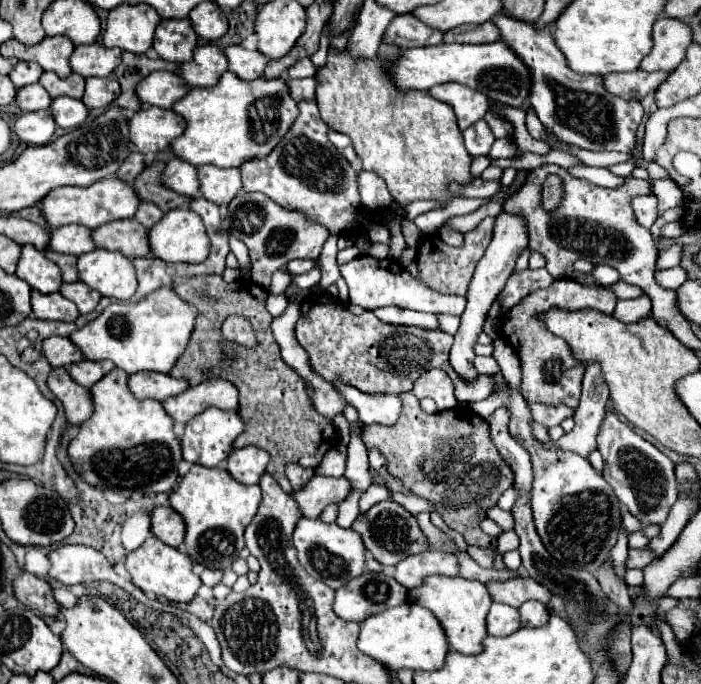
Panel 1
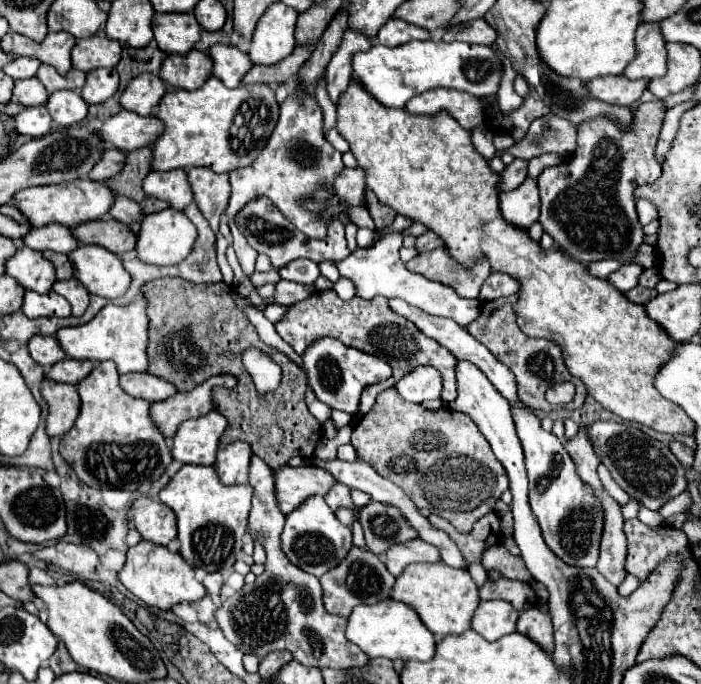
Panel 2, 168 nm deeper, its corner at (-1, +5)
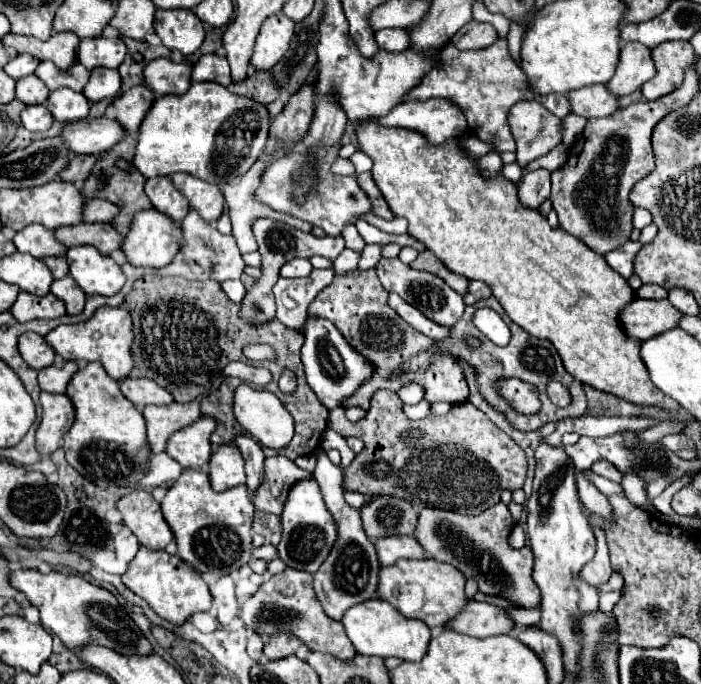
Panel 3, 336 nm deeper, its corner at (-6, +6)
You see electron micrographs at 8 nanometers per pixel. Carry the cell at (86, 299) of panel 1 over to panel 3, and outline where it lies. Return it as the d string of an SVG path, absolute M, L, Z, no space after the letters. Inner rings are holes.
M66 276L66 278L60 278L60 280L54 280L52 282L52 288L50 292L60 298L66 306L66 314L80 314L84 310L84 302L86 302L86 294L78 288L78 284Z

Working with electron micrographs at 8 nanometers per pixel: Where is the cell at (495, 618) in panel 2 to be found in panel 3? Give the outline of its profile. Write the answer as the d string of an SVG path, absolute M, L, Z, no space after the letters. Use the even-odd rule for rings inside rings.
M468 600L466 608L462 608L462 612L458 612L458 616L454 616L454 620L446 624L446 628L474 638L488 638L498 634L510 634L514 622L504 608L488 602Z

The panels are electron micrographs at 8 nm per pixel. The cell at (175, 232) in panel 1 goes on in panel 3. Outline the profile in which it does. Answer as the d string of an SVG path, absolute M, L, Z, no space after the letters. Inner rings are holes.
M146 210L134 216L120 250L134 266L162 268L176 256L180 240L182 230L176 222L156 210Z

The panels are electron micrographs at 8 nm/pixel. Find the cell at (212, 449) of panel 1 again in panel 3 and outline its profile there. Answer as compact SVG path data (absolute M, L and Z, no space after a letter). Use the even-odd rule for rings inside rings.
M200 418L194 424L174 432L168 440L166 454L174 458L182 468L204 470L208 466L212 446L210 434L214 432L216 422L212 418Z

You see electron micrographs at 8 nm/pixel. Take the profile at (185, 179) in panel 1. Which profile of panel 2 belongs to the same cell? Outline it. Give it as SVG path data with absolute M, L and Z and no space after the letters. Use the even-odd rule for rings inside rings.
M175 169L173 173L151 171L143 181L143 189L147 195L163 199L179 211L193 201L193 191L189 189L189 179L185 177L183 169Z

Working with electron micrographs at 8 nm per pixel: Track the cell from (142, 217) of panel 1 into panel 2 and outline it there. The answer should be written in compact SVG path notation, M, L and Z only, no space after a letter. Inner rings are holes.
M117 197L117 201L113 203L109 215L121 223L137 223L143 219L143 213L141 213L141 207L135 203L135 201L129 201L129 197Z

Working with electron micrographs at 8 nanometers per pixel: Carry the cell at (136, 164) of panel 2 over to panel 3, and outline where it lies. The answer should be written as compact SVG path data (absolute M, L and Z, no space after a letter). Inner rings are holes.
M126 136L124 140L120 140L118 144L114 144L114 148L110 148L108 152L100 154L96 164L92 166L92 172L88 174L88 178L82 182L80 186L80 192L84 198L104 198L104 200L110 200L112 204L116 204L120 208L120 214L112 220L112 226L122 234L126 236L128 230L130 230L130 222L132 222L132 216L140 210L150 210L152 204L148 200L148 196L144 194L144 182L146 178L142 174L138 174L138 170L132 168L132 172L122 172L120 168L114 166L114 160L124 156L128 160L132 160L134 156L134 146L136 146L136 138L134 136Z

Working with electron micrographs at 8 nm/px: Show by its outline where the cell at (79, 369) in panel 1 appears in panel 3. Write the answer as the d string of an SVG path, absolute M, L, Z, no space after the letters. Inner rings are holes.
M58 358L52 366L42 368L38 372L38 386L42 392L50 392L50 394L64 394L66 386L72 378L72 374L78 370L76 362L68 362Z

